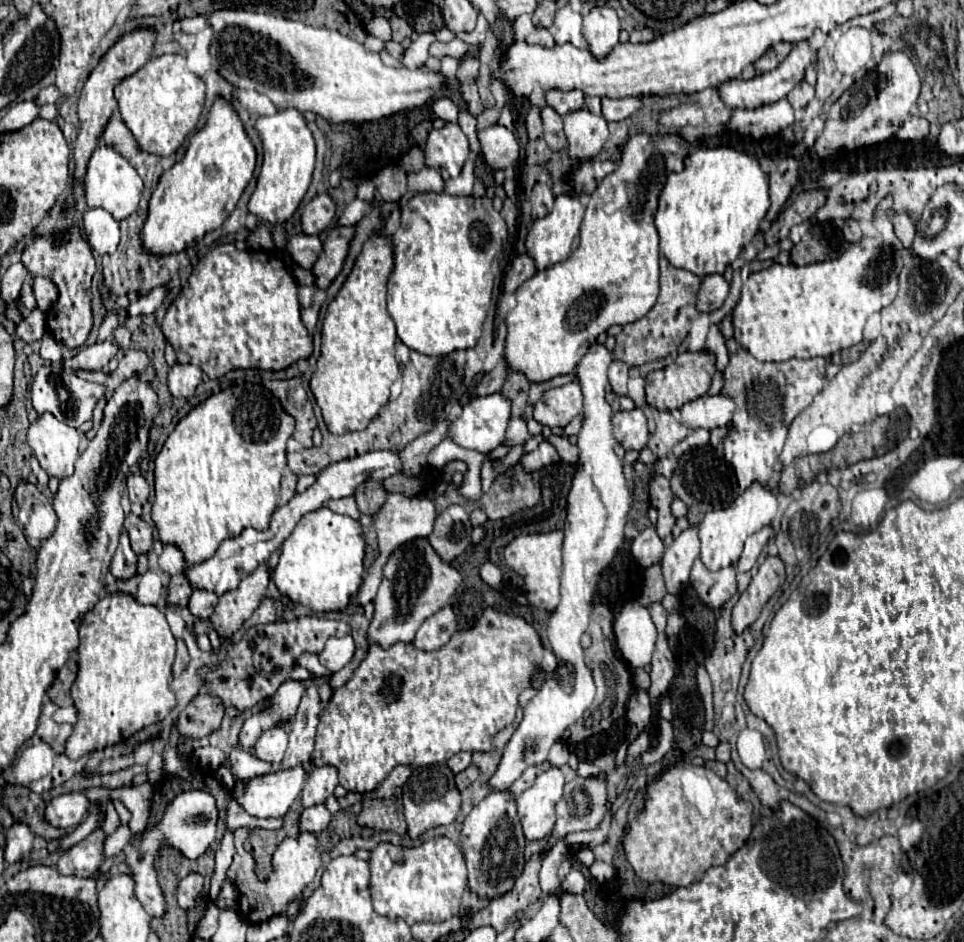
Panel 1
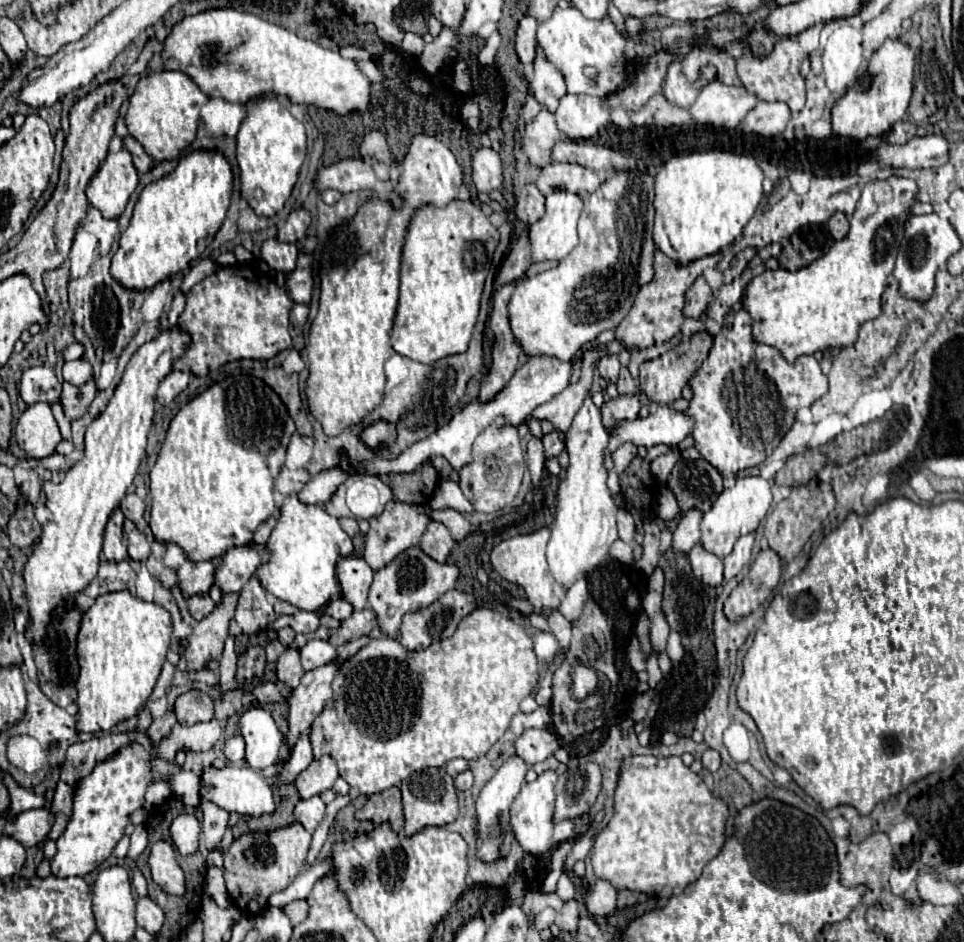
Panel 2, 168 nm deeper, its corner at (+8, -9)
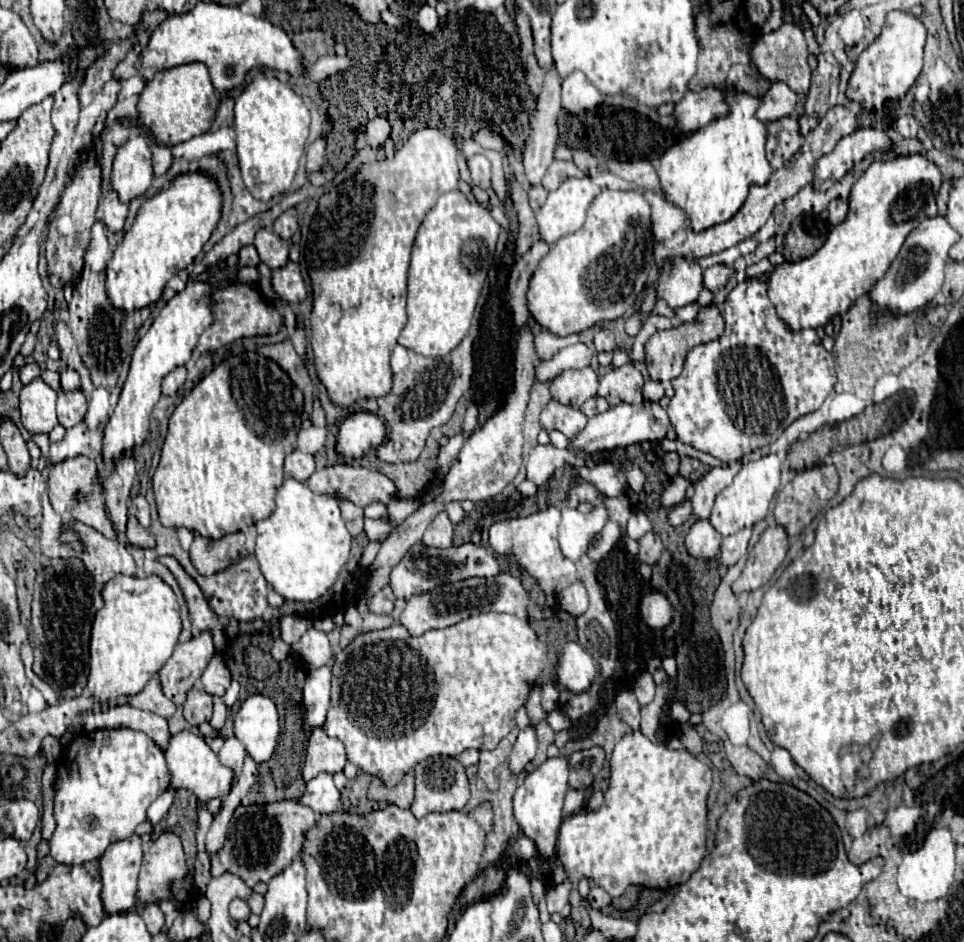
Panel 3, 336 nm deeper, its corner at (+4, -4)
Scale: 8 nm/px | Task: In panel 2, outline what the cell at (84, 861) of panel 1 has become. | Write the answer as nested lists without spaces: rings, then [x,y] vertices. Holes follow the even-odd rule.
[[[134,742],[98,764],[90,776],[76,784],[74,814],[64,834],[58,838],[58,852],[52,858],[54,876],[86,876],[112,854],[114,846],[124,836],[124,826],[130,822],[128,816],[144,804],[144,792],[150,784],[150,762],[150,752]]]

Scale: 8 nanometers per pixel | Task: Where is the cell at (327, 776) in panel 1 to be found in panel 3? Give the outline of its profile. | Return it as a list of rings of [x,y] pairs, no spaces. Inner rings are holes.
[[[316,727],[308,739],[306,759],[304,759],[304,781],[316,777],[316,773],[338,773],[344,769],[346,749],[340,739],[328,737],[322,727]]]

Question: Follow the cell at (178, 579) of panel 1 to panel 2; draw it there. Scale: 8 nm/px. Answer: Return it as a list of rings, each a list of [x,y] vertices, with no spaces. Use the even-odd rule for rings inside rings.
[[[186,560],[178,568],[178,586],[184,598],[190,598],[198,592],[208,592],[214,582],[214,564],[212,562],[190,562]]]

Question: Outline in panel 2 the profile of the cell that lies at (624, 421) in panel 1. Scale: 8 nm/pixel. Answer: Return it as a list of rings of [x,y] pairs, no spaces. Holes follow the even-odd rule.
[[[618,396],[602,406],[602,422],[606,428],[614,428],[622,420],[638,418],[640,400],[638,396]]]

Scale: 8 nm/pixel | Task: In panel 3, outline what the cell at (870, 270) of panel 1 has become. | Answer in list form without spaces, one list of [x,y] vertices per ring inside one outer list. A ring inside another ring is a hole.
[[[922,153],[912,155],[898,155],[888,161],[872,161],[870,167],[858,177],[858,181],[850,189],[850,209],[846,219],[832,227],[826,243],[812,255],[798,263],[784,263],[774,269],[768,285],[770,285],[770,297],[776,303],[776,309],[780,317],[790,325],[790,329],[818,329],[824,327],[834,315],[842,315],[850,309],[850,305],[856,301],[856,297],[868,293],[872,283],[876,283],[890,267],[890,263],[896,259],[904,239],[908,233],[924,219],[936,217],[936,197],[934,189],[942,187],[942,173],[940,169],[926,159]]]

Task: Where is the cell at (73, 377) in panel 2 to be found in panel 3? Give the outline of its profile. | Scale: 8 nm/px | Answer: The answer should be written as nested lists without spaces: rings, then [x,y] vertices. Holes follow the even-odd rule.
[[[66,369],[60,373],[60,387],[62,391],[74,391],[80,387],[80,377],[74,369]]]

